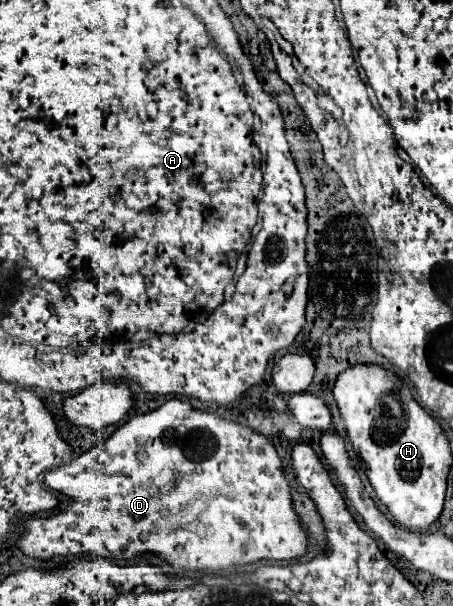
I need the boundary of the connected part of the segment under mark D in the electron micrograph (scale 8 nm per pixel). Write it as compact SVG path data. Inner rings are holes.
M172 398L166 404L162 404L160 408L148 412L148 414L140 414L130 418L122 428L118 428L106 442L102 442L100 446L94 446L92 450L84 452L82 456L78 456L76 460L72 460L70 464L58 466L56 470L50 470L44 474L44 482L46 486L50 486L52 490L64 494L67 498L67 504L62 512L54 514L52 518L30 518L26 522L26 534L16 542L16 546L26 552L32 558L40 558L40 560L48 560L52 556L68 556L68 554L96 554L100 558L109 558L111 560L120 560L120 558L134 558L136 554L142 552L154 552L158 556L162 556L166 562L170 562L176 568L182 570L224 570L230 566L240 566L240 564L250 564L250 562L258 562L258 560L292 560L298 558L306 552L306 534L298 522L298 516L292 508L292 500L290 500L290 484L284 476L282 470L282 462L272 446L272 442L268 438L264 438L262 434L240 426L236 422L228 422L222 420L214 414L208 412L200 412L194 410L188 402L180 400L180 398Z

